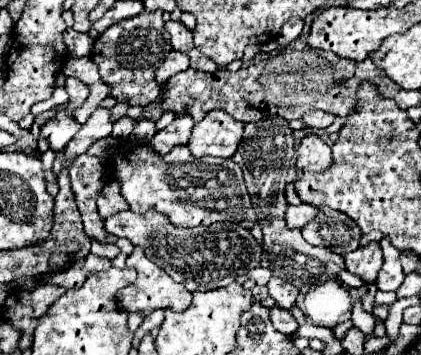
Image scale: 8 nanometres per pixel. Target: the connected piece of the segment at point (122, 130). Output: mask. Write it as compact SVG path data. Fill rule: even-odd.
M123 116L113 124L112 136L116 139L128 139L133 130L135 121L127 116Z

